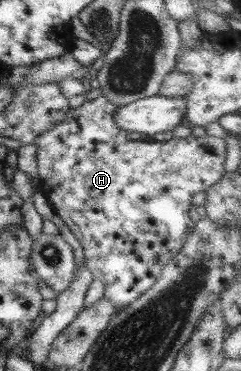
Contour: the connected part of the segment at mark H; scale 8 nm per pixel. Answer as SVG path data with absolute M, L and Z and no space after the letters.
M102 95L94 98L92 101L84 101L78 108L70 108L66 111L66 116L60 124L51 126L50 130L39 134L34 139L34 146L36 146L36 169L38 171L38 186L37 191L42 193L48 199L52 206L53 212L62 219L62 223L68 227L70 233L78 240L82 246L84 254L84 267L90 272L93 279L99 279L104 286L103 297L105 297L116 309L130 305L134 300L138 299L147 289L154 285L156 279L161 274L162 268L172 261L174 255L178 253L184 241L188 238L188 234L192 231L194 222L188 217L188 209L192 204L190 197L193 193L198 191L206 191L215 182L220 180L223 175L223 161L225 160L225 144L224 141L218 137L204 136L194 138L189 135L185 139L172 138L166 142L147 142L144 138L137 141L130 141L126 137L126 132L118 129L114 125L114 111L116 106L108 102Z

